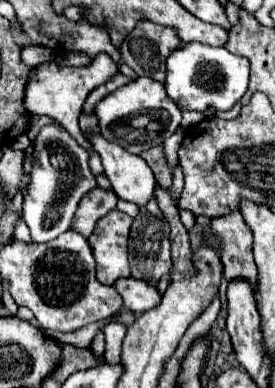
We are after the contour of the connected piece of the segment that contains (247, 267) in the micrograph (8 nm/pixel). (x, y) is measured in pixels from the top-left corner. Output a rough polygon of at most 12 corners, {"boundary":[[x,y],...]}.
{"boundary":[[240,211],[212,219],[226,281],[256,291],[252,231]]}

